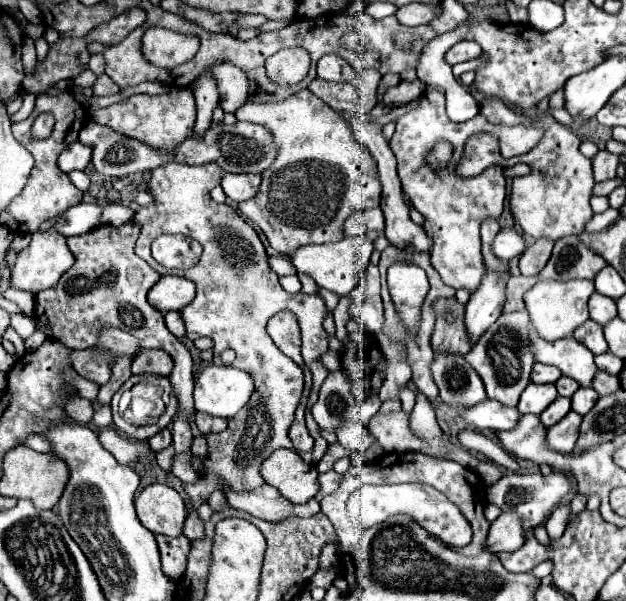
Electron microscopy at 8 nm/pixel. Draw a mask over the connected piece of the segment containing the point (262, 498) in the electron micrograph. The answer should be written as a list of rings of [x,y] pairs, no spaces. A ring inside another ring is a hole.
[[[267,484],[251,492],[235,492],[231,488],[225,488],[225,496],[233,508],[249,512],[251,516],[267,520],[267,522],[281,522],[289,516],[309,518],[321,510],[315,498],[311,498],[305,504],[291,504],[279,494],[277,488],[267,486]]]

